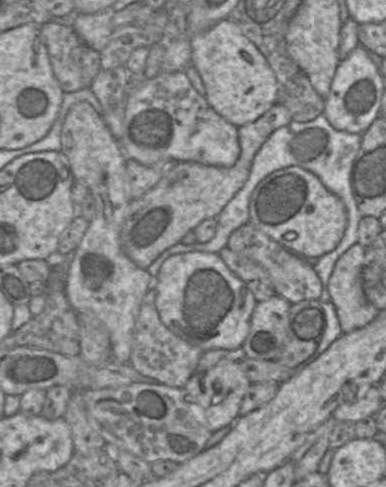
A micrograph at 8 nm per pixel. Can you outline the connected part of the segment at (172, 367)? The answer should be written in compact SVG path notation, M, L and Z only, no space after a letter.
M151 288L143 300L135 325L128 364L141 375L150 377L160 384L183 388L196 372L203 351L175 335L162 323L156 308L156 297L156 289Z

